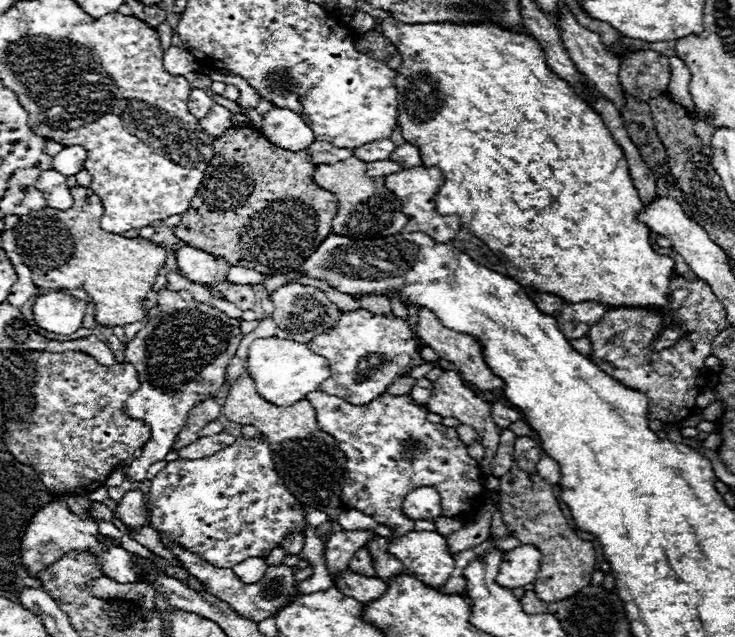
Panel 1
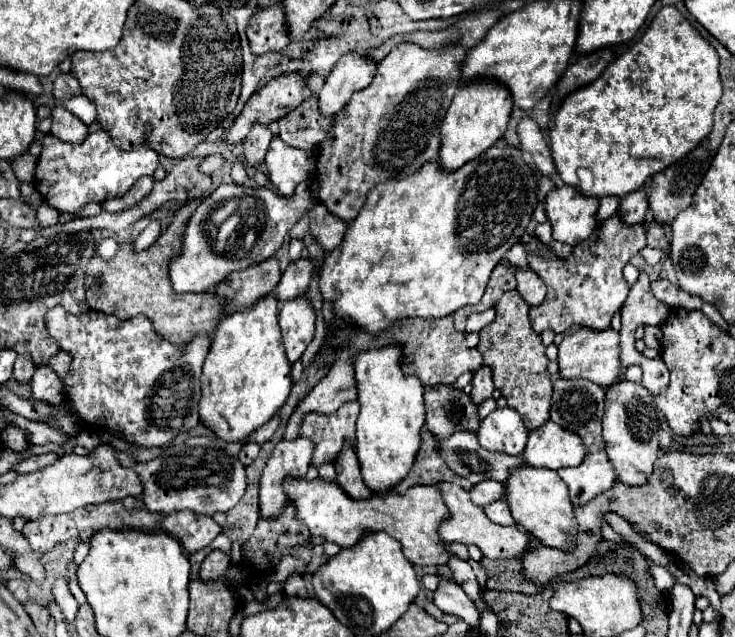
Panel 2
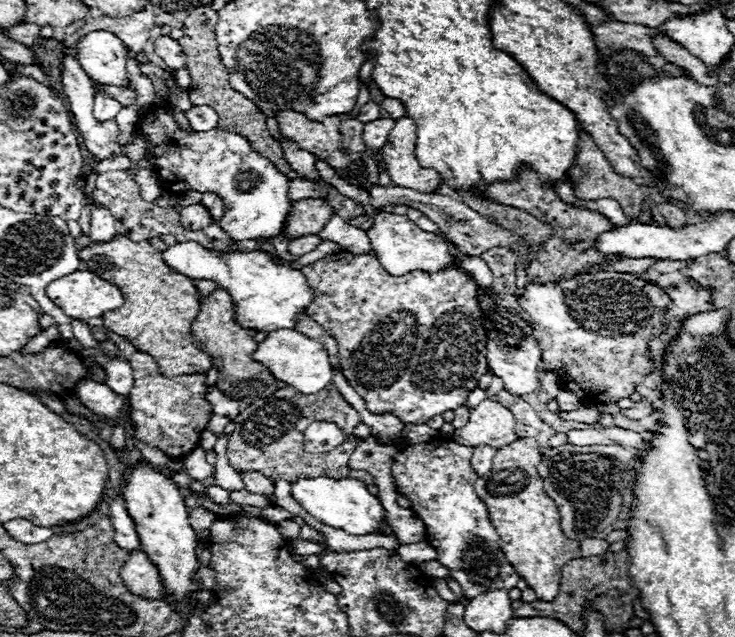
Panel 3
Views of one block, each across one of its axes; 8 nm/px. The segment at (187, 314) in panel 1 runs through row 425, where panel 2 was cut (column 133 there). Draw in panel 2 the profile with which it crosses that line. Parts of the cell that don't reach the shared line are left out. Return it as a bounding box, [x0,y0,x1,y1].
[34,130,160,212]

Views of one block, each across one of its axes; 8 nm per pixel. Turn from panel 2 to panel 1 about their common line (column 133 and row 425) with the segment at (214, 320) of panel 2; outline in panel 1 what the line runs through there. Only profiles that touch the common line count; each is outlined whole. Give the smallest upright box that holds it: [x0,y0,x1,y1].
[224,374,346,522]

